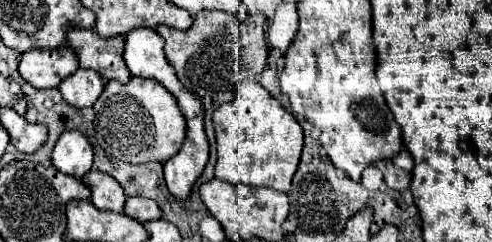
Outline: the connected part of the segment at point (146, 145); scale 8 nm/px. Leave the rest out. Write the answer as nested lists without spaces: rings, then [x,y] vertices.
[[[105,84],[99,100],[95,102],[95,138],[99,144],[107,144],[113,158],[123,162],[165,162],[175,156],[185,138],[185,118],[177,106],[177,100],[167,90],[151,90],[153,114],[131,114],[131,102],[125,102],[125,84]]]

